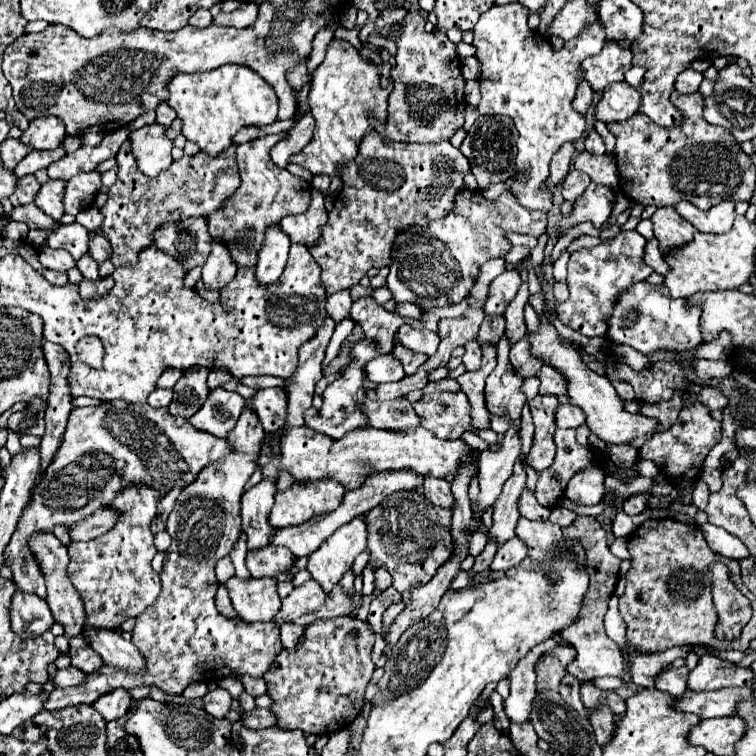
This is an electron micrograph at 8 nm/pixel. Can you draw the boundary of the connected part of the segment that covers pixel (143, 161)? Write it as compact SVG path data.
M152 123L132 131L128 137L132 145L132 153L138 161L138 169L148 177L156 177L160 171L168 169L172 163L170 151L174 145L170 139L166 139L164 131L166 131L164 125Z

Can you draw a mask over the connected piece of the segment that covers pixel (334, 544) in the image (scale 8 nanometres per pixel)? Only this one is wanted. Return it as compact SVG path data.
M366 513L354 517L354 521L344 523L336 529L310 557L308 571L322 585L322 589L332 591L342 575L352 567L354 559L366 549Z

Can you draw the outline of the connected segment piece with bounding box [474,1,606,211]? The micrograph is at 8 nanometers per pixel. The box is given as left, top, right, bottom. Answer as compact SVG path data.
M494 5L488 9L474 27L474 45L478 47L478 61L482 65L480 91L482 101L478 105L480 115L502 113L508 115L520 137L516 157L516 183L512 193L528 205L528 209L550 209L552 189L540 191L540 185L550 175L550 159L562 143L578 139L586 131L586 119L572 109L572 99L578 89L580 63L600 53L604 47L604 31L600 21L582 31L578 39L568 41L560 51L552 51L546 37L528 27L528 9L524 5Z

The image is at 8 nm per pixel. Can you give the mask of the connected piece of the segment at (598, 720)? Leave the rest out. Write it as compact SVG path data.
M598 709L598 713L590 713L590 725L596 735L596 743L604 747L614 737L614 715L610 709Z

